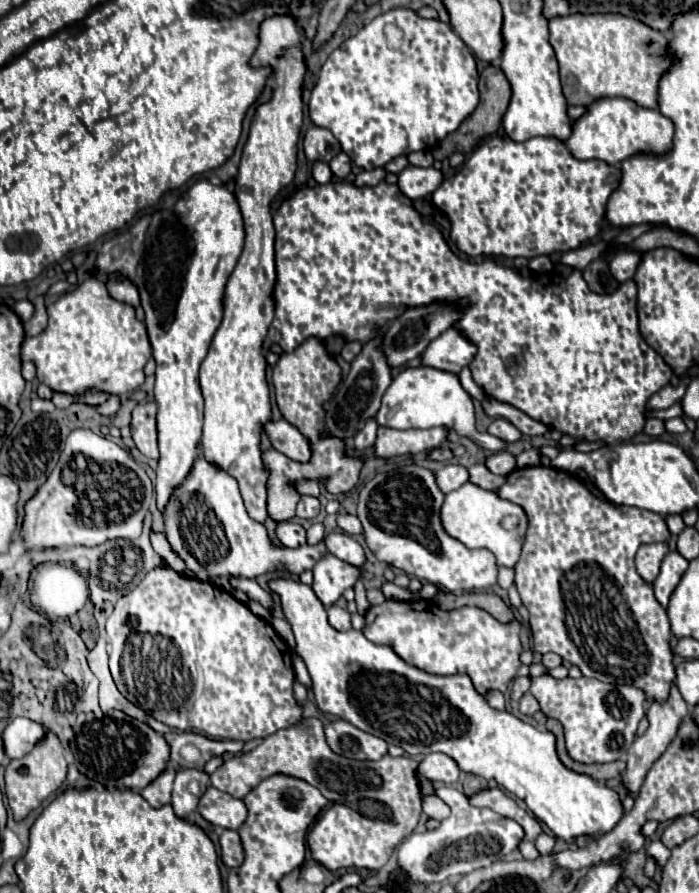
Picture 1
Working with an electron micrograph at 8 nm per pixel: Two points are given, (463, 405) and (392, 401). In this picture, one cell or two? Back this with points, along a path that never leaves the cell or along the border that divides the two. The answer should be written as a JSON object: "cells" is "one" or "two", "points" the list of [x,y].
{"cells":"one","points":[[460,405],[419,392]]}

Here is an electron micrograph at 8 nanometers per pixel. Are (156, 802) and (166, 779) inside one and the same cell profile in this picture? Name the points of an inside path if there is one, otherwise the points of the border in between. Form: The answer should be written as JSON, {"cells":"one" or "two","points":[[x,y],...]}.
{"cells":"one","points":[[155,790]]}

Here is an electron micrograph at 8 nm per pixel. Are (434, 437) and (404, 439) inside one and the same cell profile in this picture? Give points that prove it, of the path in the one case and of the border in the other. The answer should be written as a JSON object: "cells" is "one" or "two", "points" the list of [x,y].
{"cells":"one","points":[[435,439]]}

